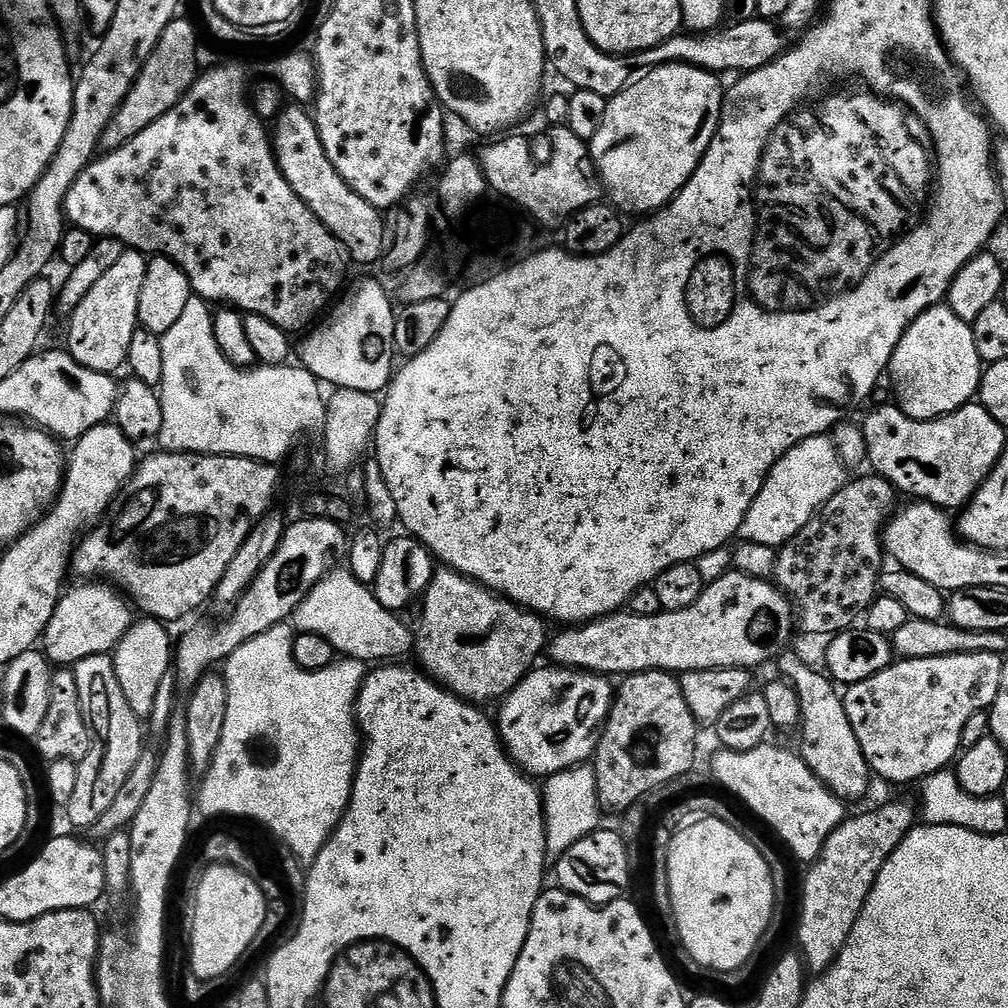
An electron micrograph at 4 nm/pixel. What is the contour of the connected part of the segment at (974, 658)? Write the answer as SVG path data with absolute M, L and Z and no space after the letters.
M956 652L952 656L935 656L934 658L918 658L917 660L897 659L895 662L883 668L878 675L866 678L862 682L851 685L848 692L842 696L842 701L846 706L846 718L854 730L854 738L858 738L858 746L862 746L862 754L866 758L869 769L876 772L884 780L889 780L892 784L908 784L911 780L917 782L923 781L936 772L945 771L957 759L961 751L960 735L966 722L978 711L987 709L996 698L996 691L1002 683L1000 677L1000 659L1001 657L995 652Z

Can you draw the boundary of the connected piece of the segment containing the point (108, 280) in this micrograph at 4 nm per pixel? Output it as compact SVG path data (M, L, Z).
M124 250L114 262L94 282L94 286L82 298L82 302L70 313L68 324L68 355L92 372L115 373L115 368L124 368L128 358L128 348L136 332L138 294L142 288L142 278L148 269L143 252Z

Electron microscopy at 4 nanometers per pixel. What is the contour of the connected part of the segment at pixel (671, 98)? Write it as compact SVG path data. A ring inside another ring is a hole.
M663 64L660 68L655 68L653 72L648 72L641 80L633 80L627 88L608 100L608 105L604 111L604 117L600 119L600 125L598 126L594 135L592 135L590 141L590 159L595 172L598 177L599 183L608 191L608 196L617 204L615 207L619 209L621 213L624 212L644 212L640 214L652 214L657 210L664 207L678 195L684 184L692 177L692 171L696 169L696 165L700 163L700 157L702 155L702 140L700 144L700 131L704 128L704 123L711 118L715 117L722 108L722 88L720 92L720 84L715 75L710 72L703 72L700 68L690 68L687 64Z

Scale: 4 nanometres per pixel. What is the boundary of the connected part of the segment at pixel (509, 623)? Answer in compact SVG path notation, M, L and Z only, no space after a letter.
M440 571L433 575L422 597L424 609L420 612L420 625L416 632L414 628L414 656L416 652L420 659L419 667L452 696L476 706L484 706L487 700L499 701L513 692L521 680L533 671L535 664L532 663L546 644L545 623L538 616L527 614L510 600L485 590L458 572Z

